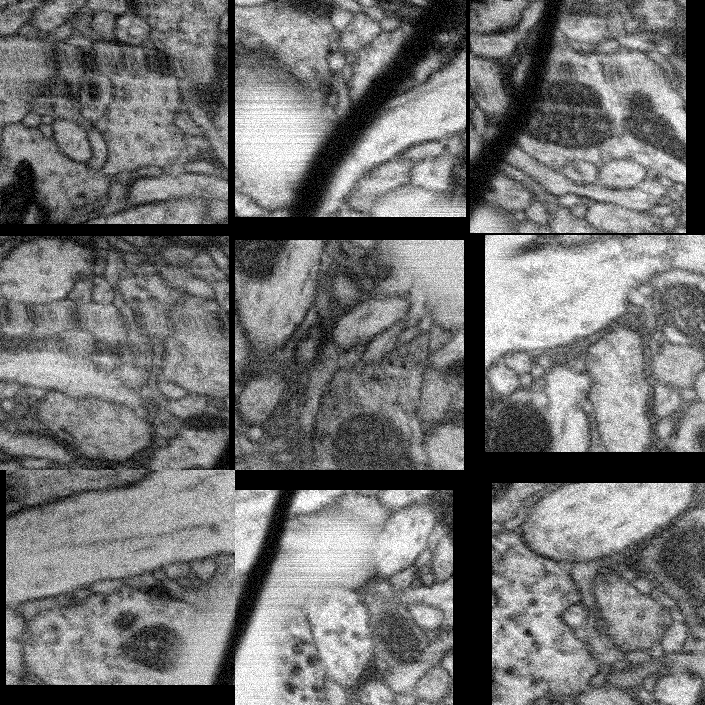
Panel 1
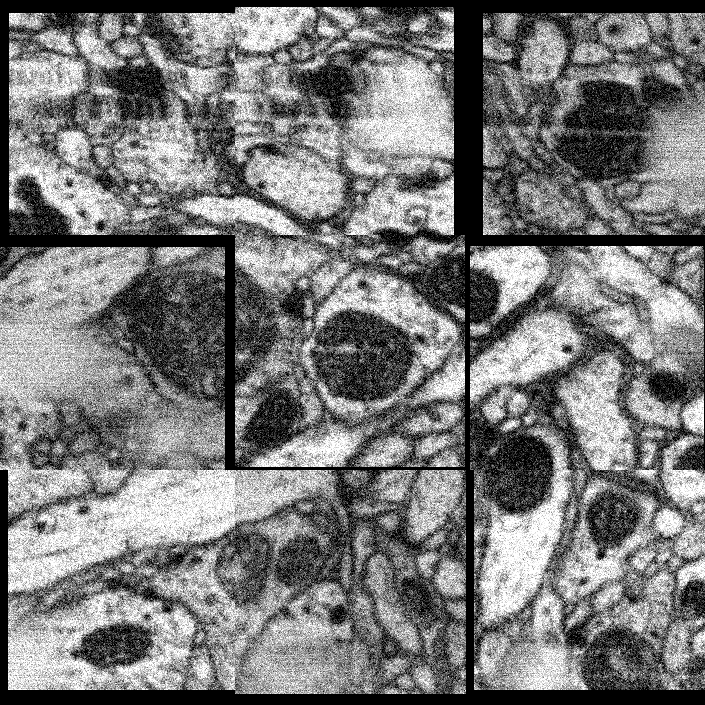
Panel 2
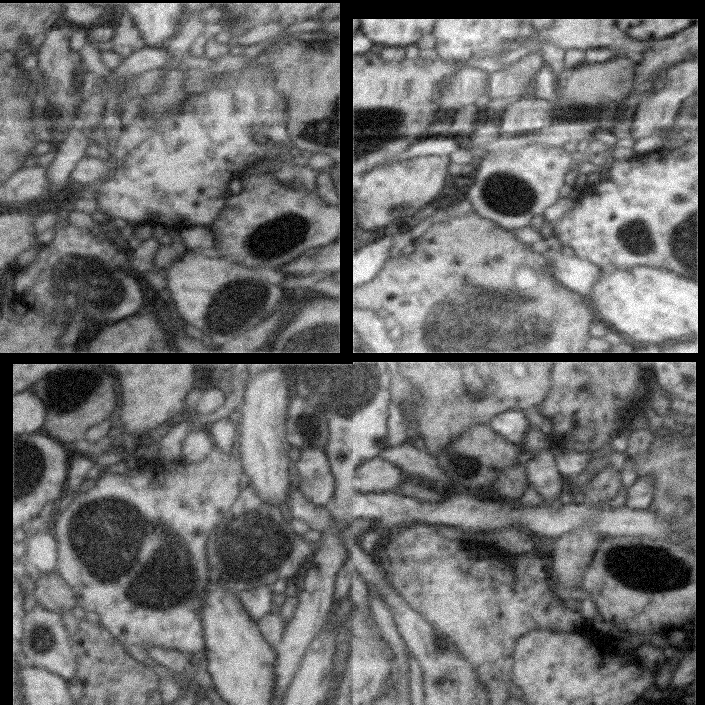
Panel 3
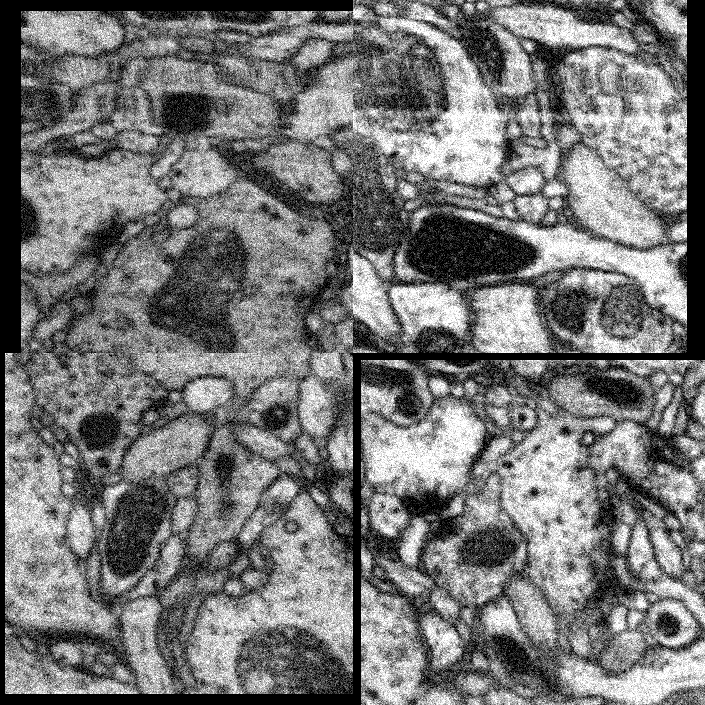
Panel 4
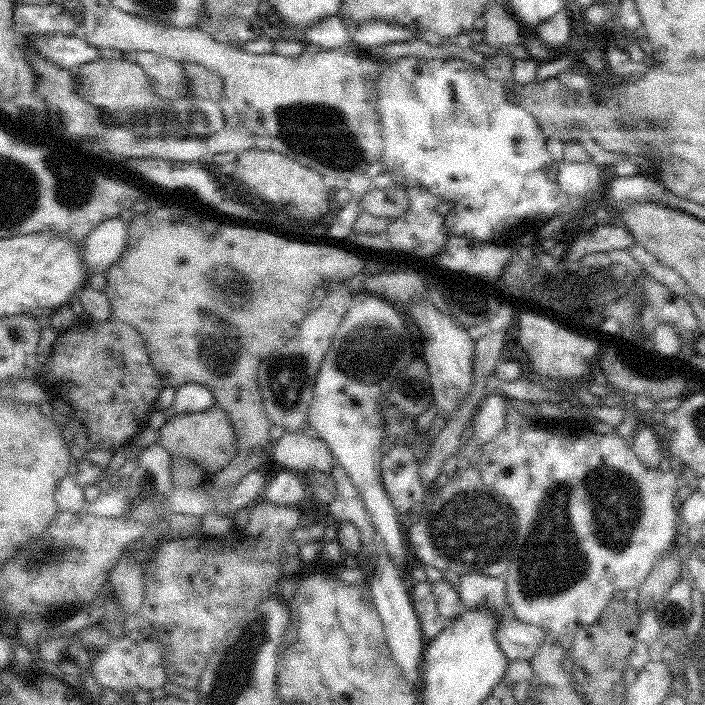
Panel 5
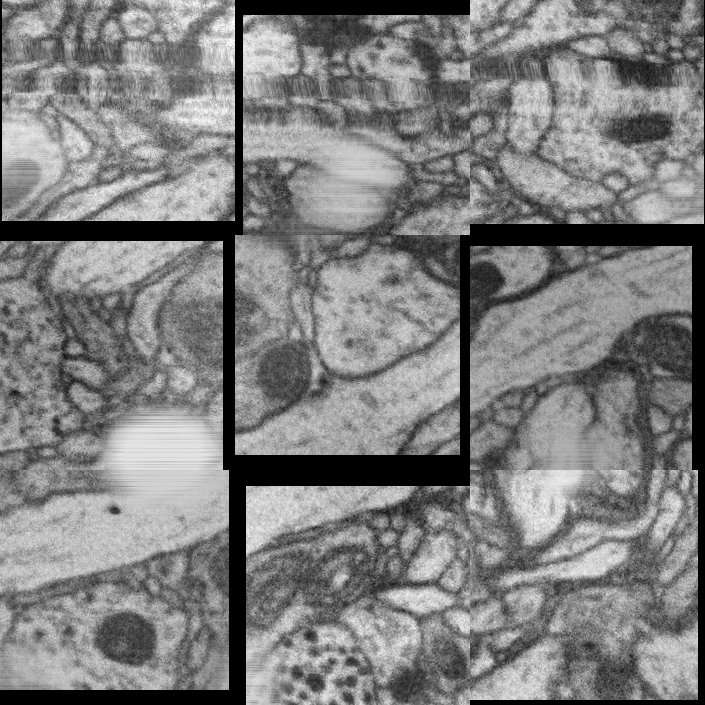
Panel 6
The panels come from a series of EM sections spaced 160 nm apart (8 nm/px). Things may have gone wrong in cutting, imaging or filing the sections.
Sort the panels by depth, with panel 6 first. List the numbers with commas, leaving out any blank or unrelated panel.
6, 1, 2, 3, 5, 4

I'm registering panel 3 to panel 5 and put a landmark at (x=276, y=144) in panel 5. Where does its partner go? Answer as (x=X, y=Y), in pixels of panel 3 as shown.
(x=412, y=145)

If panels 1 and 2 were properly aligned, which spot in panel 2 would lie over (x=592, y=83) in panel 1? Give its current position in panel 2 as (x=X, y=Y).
(x=641, y=107)

